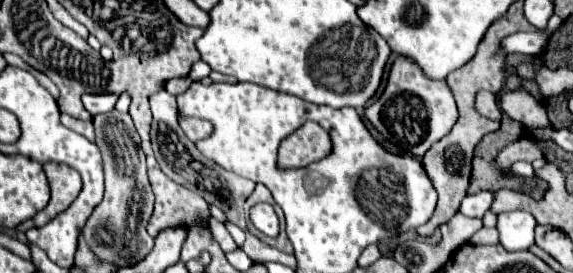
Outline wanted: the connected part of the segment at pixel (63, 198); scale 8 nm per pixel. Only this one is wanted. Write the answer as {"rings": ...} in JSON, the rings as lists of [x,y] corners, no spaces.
{"rings":[[[45,163],[43,165],[49,185],[51,185],[51,199],[45,209],[41,209],[35,217],[19,225],[19,231],[27,231],[31,227],[43,227],[55,215],[65,211],[81,191],[81,177],[75,169],[63,163]]]}

